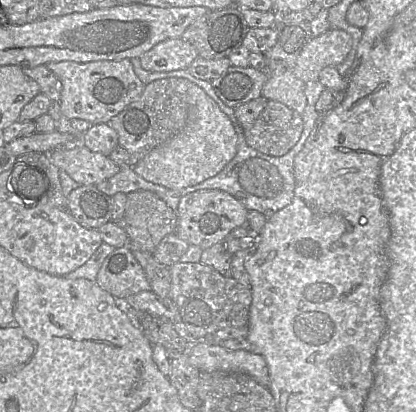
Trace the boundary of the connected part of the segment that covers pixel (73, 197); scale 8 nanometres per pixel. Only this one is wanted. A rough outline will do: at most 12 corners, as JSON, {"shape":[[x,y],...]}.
{"shape":[[95,185],[67,196],[67,211],[83,227],[111,221],[112,198]]}

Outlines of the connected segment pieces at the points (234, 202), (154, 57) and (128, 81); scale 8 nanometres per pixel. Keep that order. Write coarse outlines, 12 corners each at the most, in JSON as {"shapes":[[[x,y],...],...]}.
{"shapes":[[[222,190],[178,204],[175,233],[203,250],[244,223],[248,210]],[[180,37],[156,44],[139,60],[146,71],[187,69],[196,48]],[[130,59],[46,65],[62,116],[107,123],[145,86]]]}

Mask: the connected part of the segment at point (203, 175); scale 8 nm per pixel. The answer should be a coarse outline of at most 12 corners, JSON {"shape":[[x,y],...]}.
{"shape":[[199,86],[184,127],[132,167],[184,189],[235,157],[229,117]]}

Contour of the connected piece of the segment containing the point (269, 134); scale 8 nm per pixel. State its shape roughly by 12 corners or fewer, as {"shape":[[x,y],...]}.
{"shape":[[268,100],[246,143],[285,155],[300,139],[302,116]]}

